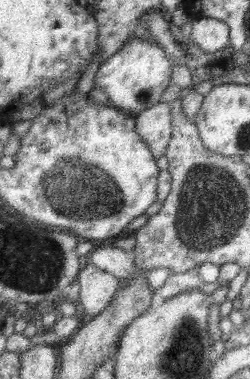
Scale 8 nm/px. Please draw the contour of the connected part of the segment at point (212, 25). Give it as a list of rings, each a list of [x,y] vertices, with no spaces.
[[[195,17],[192,23],[191,41],[207,53],[225,49],[230,43],[230,27],[211,17]]]

